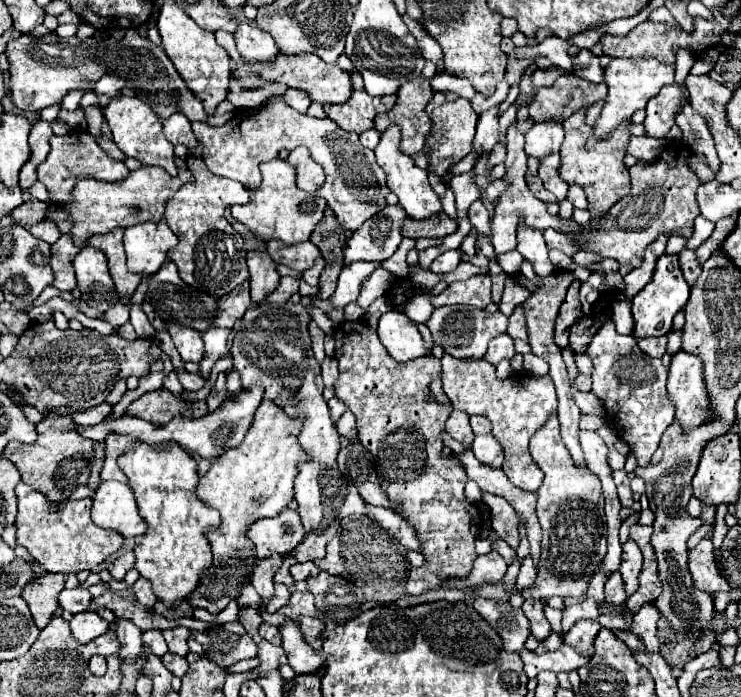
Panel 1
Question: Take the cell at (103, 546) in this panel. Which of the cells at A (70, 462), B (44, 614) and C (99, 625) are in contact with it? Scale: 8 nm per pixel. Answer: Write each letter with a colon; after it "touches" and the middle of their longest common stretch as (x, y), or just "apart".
A: touches (32, 487)
B: touches (59, 572)
C: apart

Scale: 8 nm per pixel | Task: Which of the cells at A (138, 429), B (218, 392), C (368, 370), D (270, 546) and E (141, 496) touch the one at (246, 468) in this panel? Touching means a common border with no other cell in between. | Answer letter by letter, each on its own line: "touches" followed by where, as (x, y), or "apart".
A: touches (243, 436)
B: apart
C: apart
D: touches (255, 521)
E: touches (211, 507)

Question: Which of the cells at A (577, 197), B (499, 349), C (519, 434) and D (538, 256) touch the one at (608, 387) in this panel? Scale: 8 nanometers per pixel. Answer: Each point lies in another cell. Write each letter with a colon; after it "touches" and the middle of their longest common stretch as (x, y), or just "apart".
A: apart
B: apart
C: apart
D: apart

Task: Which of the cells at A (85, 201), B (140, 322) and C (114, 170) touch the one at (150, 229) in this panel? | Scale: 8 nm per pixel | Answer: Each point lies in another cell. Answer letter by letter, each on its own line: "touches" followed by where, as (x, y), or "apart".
A: touches (143, 223)
B: apart
C: apart

